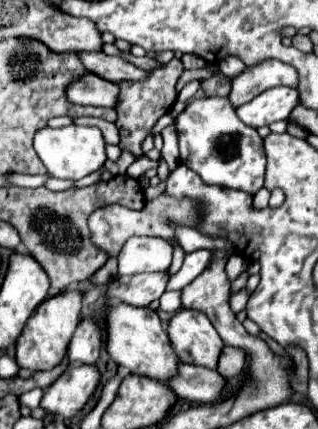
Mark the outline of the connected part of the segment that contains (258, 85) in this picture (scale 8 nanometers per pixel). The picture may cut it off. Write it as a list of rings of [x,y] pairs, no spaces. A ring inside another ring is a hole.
[[[266,60],[252,68],[246,68],[240,76],[232,78],[232,92],[228,100],[234,108],[250,102],[258,94],[274,86],[292,86],[296,88],[298,74],[292,66],[280,60]]]

